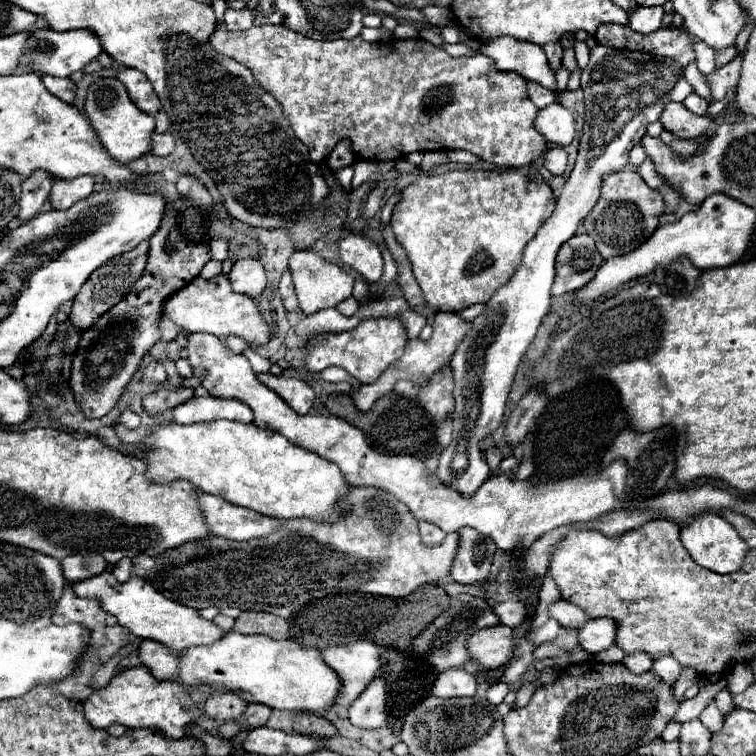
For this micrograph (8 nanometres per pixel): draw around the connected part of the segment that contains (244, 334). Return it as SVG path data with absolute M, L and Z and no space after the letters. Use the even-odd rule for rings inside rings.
M218 274L210 280L194 278L188 286L184 286L184 290L176 292L172 298L166 300L164 314L178 326L182 326L182 330L186 332L204 332L214 334L218 338L234 334L238 338L244 338L252 348L266 346L272 336L268 322L262 318L256 306L256 300L246 294L234 292L226 274Z

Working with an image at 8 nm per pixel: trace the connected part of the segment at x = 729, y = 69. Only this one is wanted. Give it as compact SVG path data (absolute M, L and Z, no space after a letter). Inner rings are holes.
M728 62L726 66L712 72L712 78L708 78L708 86L712 88L714 100L724 100L730 90L736 88L740 78L740 62Z

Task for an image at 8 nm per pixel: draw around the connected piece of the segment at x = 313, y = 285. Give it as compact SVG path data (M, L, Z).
M296 250L292 254L292 258L290 258L290 272L292 272L292 278L294 278L300 308L304 310L304 314L314 314L314 312L322 310L322 308L336 306L338 302L352 296L354 278L348 272L344 272L340 266L328 264L314 250Z

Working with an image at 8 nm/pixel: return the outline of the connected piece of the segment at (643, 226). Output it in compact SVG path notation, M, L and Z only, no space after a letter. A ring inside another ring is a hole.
M620 170L604 178L602 196L592 212L584 220L586 232L594 238L602 258L622 256L646 242L658 228L658 220L666 210L666 202L658 190L646 186L646 182L636 172Z

